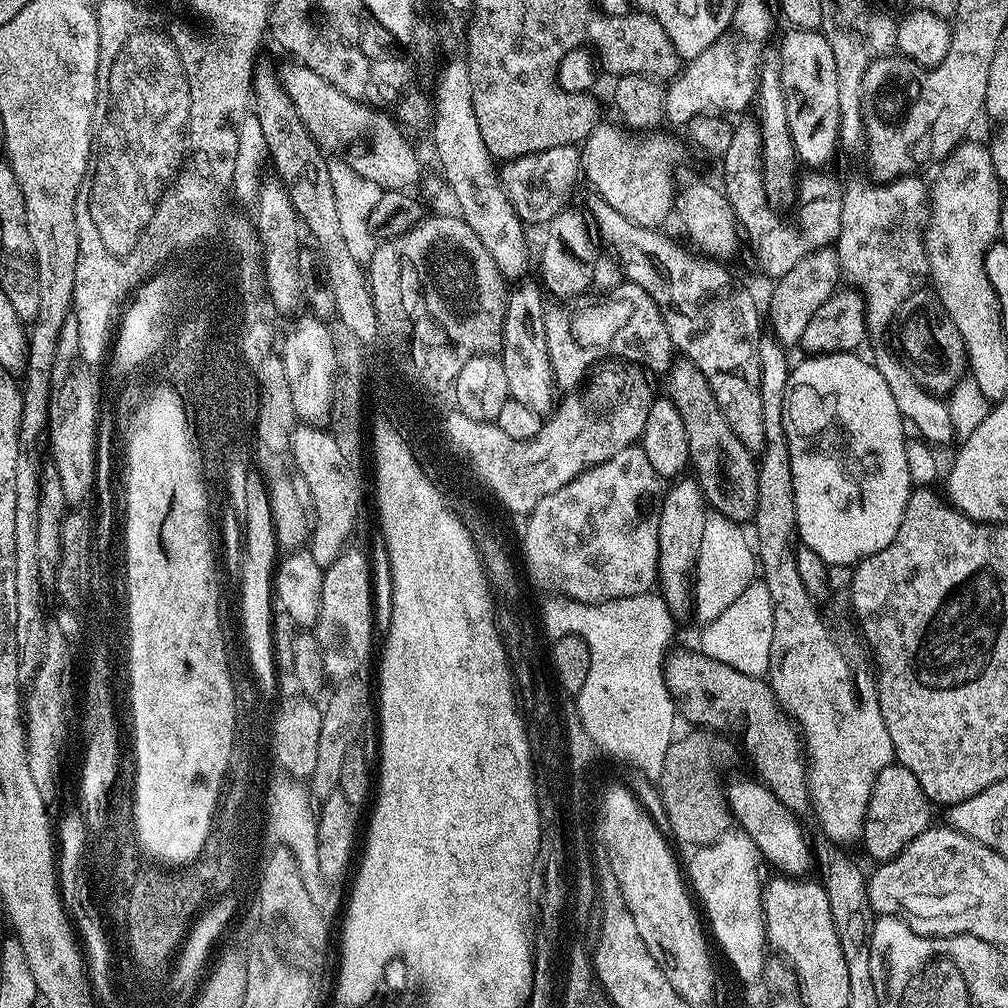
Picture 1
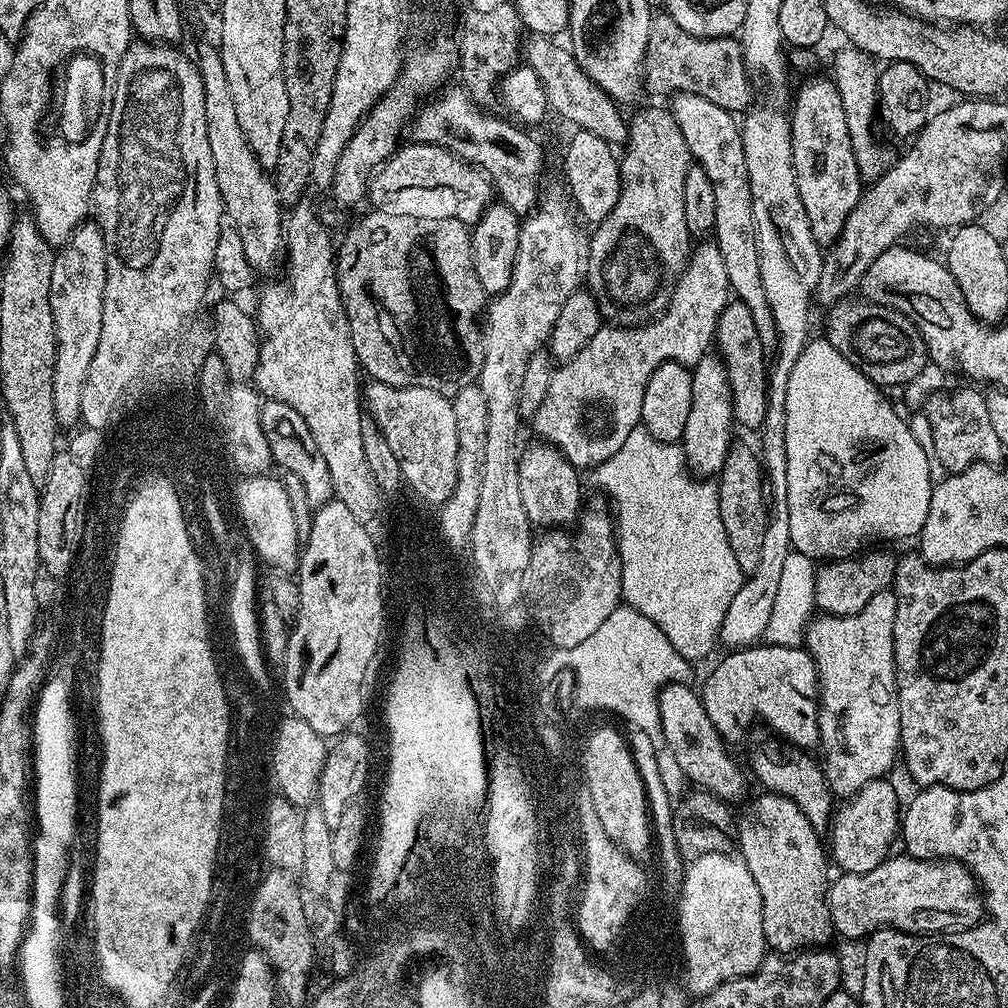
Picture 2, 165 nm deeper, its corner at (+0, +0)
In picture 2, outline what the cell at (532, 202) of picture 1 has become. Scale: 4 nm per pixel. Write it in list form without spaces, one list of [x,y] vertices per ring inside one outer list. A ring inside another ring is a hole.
[[[415,142],[406,144],[397,147],[393,156],[369,180],[366,196],[369,201],[372,199],[371,207],[395,216],[450,218],[461,220],[467,226],[476,225],[480,220],[480,215],[485,212],[489,204],[493,203],[494,189],[492,181],[480,169],[468,164],[462,157],[456,156],[442,146]]]

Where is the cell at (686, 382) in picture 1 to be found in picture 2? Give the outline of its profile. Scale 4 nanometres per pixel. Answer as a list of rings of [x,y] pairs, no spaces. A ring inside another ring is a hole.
[[[733,443],[726,454],[726,462],[718,473],[718,487],[722,526],[726,526],[730,550],[734,550],[734,558],[738,558],[741,572],[750,574],[758,570],[770,511],[770,504],[766,499],[766,480],[762,475],[762,461],[753,445],[751,448],[748,444]]]

